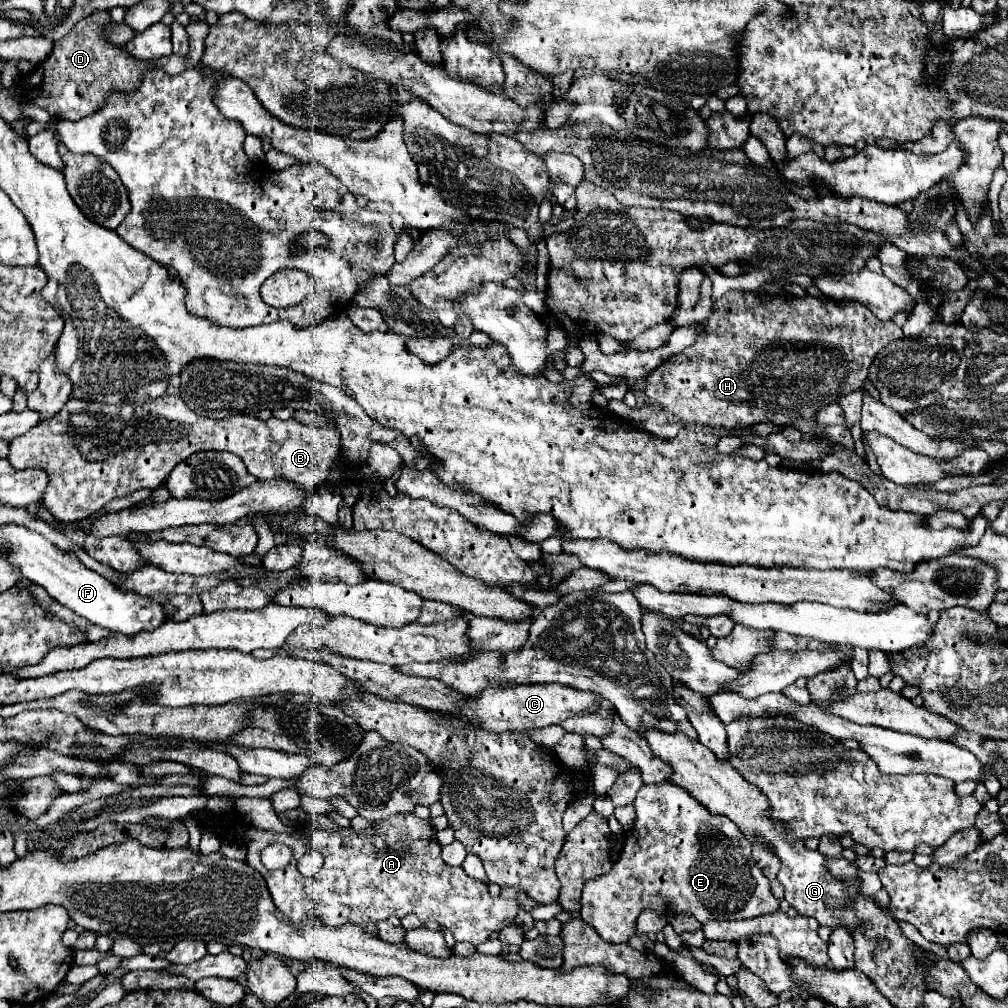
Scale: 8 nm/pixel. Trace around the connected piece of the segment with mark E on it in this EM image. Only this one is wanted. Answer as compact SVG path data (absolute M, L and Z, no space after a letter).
M670 782L644 784L638 790L634 808L634 840L624 844L624 852L628 850L628 856L620 856L608 874L588 880L582 890L580 916L594 926L606 942L626 942L636 932L636 916L642 910L654 910L658 914L686 912L702 924L710 920L746 920L778 910L780 902L772 896L768 878L760 872L752 858L752 844L734 822L724 816L710 814L684 788Z

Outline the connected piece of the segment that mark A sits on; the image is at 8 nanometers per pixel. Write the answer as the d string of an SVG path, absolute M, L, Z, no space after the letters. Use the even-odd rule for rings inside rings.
M414 814L382 820L378 822L378 828L370 832L354 832L352 828L338 832L302 828L300 834L306 832L312 838L314 848L324 856L324 866L314 878L304 878L298 870L298 860L306 854L308 846L296 836L250 826L232 828L230 824L226 824L226 830L222 830L222 824L206 824L206 828L226 840L236 838L248 846L248 864L264 876L274 906L292 922L306 922L312 914L316 914L324 926L336 928L344 922L366 926L390 916L404 918L408 914L416 914L422 922L434 920L452 930L456 942L470 942L478 946L486 942L486 938L498 930L504 920L514 920L518 898L528 910L536 904L518 888L504 888L500 898L492 898L486 882L470 878L460 866L448 866L440 856L440 844L430 820L422 820ZM274 842L286 844L294 852L292 862L284 870L266 870L260 862L260 852Z

